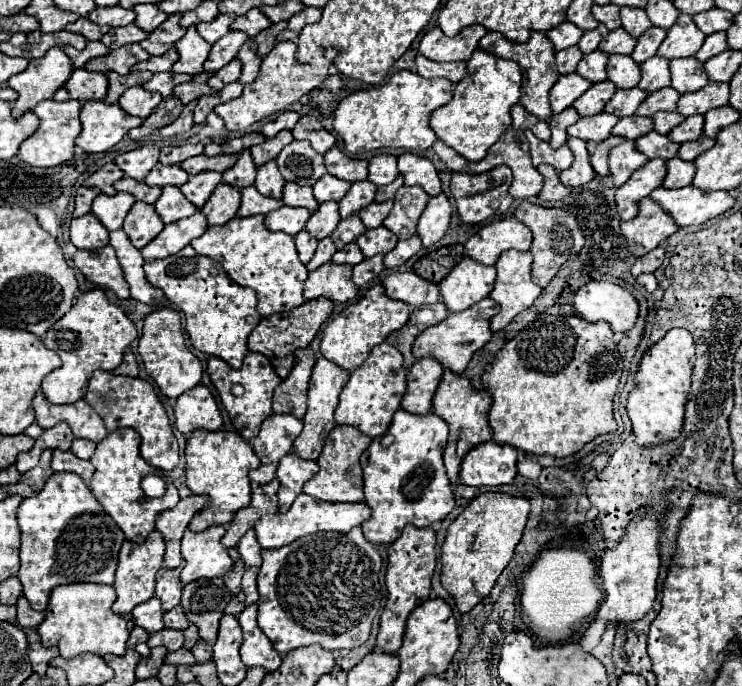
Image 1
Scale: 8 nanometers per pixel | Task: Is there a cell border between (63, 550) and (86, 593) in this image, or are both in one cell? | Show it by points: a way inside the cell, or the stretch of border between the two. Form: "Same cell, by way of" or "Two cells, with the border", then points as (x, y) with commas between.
Two cells, with the border (45, 613), (49, 604), (50, 594), (58, 586), (71, 583), (113, 585)

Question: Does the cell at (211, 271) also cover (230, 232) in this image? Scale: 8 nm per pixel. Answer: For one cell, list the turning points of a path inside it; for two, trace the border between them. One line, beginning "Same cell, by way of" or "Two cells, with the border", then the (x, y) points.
Two cells, with the border (191, 245), (198, 254), (209, 256), (216, 262), (219, 262), (222, 268), (224, 268), (225, 273), (236, 284), (255, 290), (257, 302)

